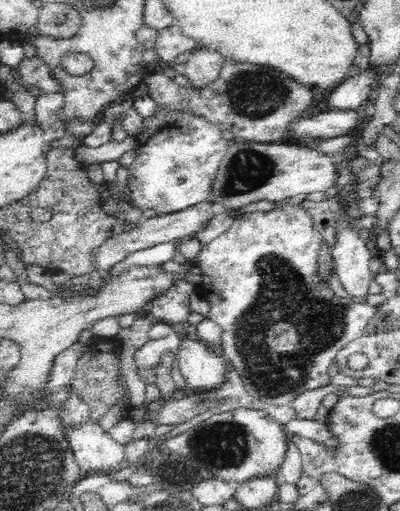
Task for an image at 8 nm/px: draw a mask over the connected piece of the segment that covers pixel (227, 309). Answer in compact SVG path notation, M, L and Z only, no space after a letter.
M296 200L293 204L288 204L284 208L238 216L227 232L212 240L212 242L204 244L198 255L190 260L191 265L198 266L203 272L201 274L202 282L197 287L197 292L210 303L210 312L208 312L207 318L222 327L222 351L220 355L226 360L229 367L234 368L241 376L248 396L252 396L256 400L276 404L276 406L291 405L292 400L298 398L303 392L316 390L316 388L330 384L331 377L328 370L334 364L339 350L344 348L344 345L348 342L360 338L365 326L370 322L370 318L376 314L376 308L368 303L356 304L352 300L345 300L340 296L336 296L328 281L322 279L322 275L318 270L318 257L324 242L326 241L322 237L322 232L318 232L314 228L314 218Z

